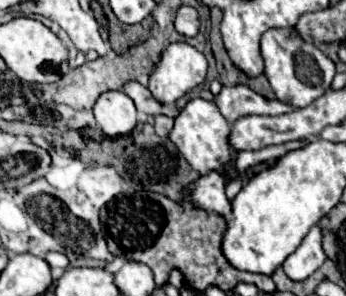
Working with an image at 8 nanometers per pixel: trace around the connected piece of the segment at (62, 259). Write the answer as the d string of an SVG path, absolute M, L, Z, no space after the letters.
M48 253L46 261L52 267L54 275L58 275L58 271L64 271L68 267L68 257L64 253Z

